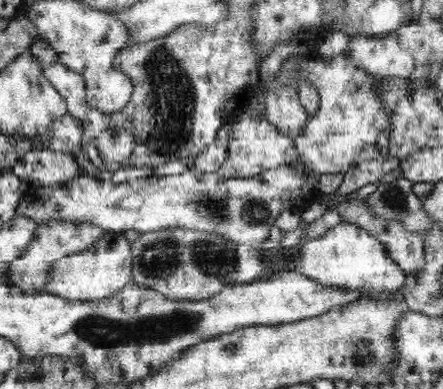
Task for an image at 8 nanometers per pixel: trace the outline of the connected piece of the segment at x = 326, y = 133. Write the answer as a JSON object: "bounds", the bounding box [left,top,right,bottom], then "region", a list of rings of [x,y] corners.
{"bounds":[279,51,390,175],"region":[[[317,51],[310,52],[310,58],[306,59],[298,73],[298,69],[294,69],[294,65],[290,61],[283,62],[283,68],[279,72],[279,81],[283,82],[292,90],[300,84],[300,81],[311,82],[318,91],[320,97],[320,104],[318,112],[314,116],[309,117],[304,130],[300,136],[294,138],[296,143],[296,151],[301,162],[310,169],[313,174],[338,174],[346,175],[353,166],[357,164],[377,159],[380,155],[388,154],[390,136],[388,113],[382,109],[380,103],[380,95],[378,95],[378,85],[376,80],[379,76],[368,74],[364,69],[356,67],[354,61],[347,56],[344,57],[342,53],[333,55],[328,61],[324,61],[317,56]]]}

